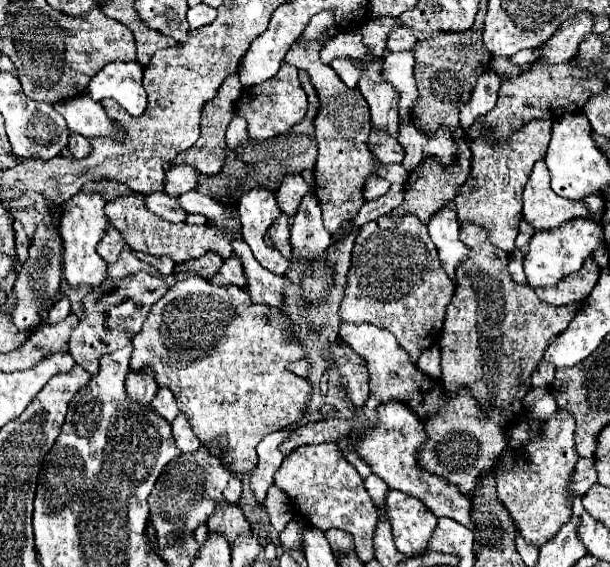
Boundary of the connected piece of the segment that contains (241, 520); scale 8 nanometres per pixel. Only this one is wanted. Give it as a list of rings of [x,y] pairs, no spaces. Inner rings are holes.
[[[220,504],[216,508],[216,514],[208,520],[208,532],[224,534],[224,538],[228,540],[230,546],[232,546],[232,542],[236,542],[236,538],[240,534],[244,534],[244,530],[248,530],[248,522],[238,506]]]

